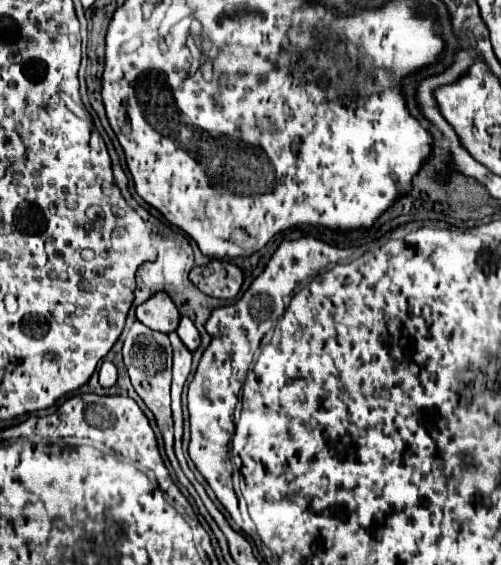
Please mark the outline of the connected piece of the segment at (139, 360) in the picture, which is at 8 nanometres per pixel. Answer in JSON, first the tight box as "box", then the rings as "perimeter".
{"box":[124,321,188,483],"perimeter":[[[136,321],[132,325],[132,329],[126,335],[124,341],[124,365],[128,369],[130,381],[136,389],[136,393],[142,397],[142,401],[146,403],[146,407],[154,413],[158,429],[162,431],[164,437],[164,447],[166,447],[166,455],[178,475],[180,483],[188,483],[188,479],[184,477],[176,455],[174,455],[174,425],[172,425],[172,411],[170,411],[170,381],[172,381],[172,347],[168,341],[168,335],[158,333],[148,329],[146,325],[142,325],[140,321]]]}

